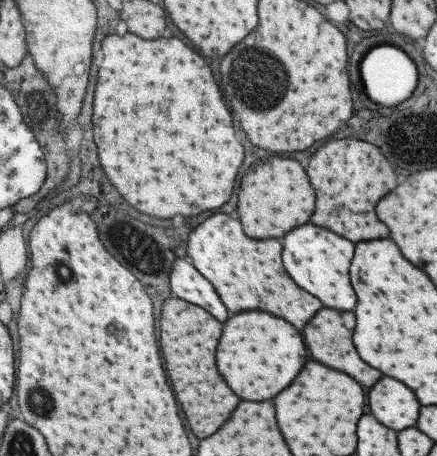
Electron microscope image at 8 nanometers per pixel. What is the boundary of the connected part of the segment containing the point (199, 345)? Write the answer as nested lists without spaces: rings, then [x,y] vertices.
[[[175,297],[165,301],[159,319],[161,357],[183,417],[187,419],[187,425],[193,435],[199,439],[215,433],[239,403],[239,397],[227,389],[215,369],[215,345],[219,335],[221,323],[215,321],[201,307],[183,303]]]

